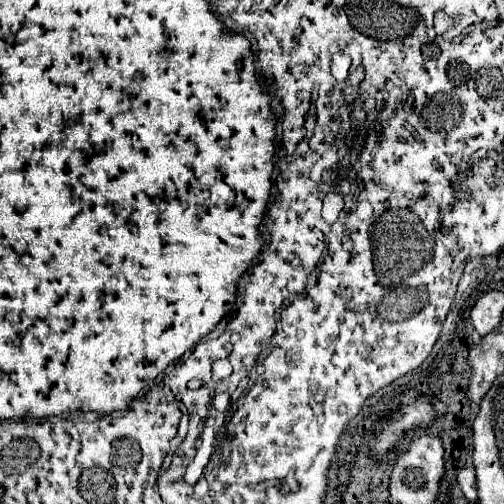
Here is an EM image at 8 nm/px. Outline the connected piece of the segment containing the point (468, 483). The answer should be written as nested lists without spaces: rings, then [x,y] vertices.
[[[465,465],[459,471],[457,483],[459,483],[459,489],[463,491],[463,495],[467,497],[467,501],[477,501],[477,481],[475,481],[475,473],[473,473],[473,465]]]

